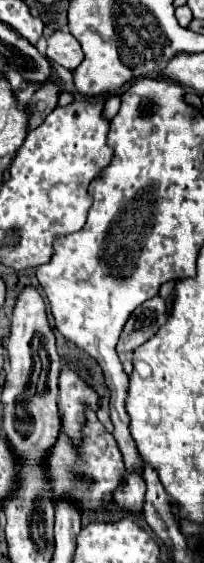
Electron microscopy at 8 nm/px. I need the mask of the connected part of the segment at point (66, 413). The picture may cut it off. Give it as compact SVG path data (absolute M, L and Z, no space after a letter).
M63 368L59 378L59 414L63 416L63 430L79 442L79 430L85 422L85 408L97 410L97 392L73 370Z

